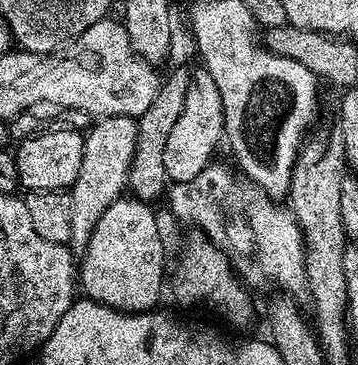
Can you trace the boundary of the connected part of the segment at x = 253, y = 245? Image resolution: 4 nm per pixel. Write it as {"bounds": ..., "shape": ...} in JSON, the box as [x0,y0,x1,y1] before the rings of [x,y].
{"bounds":[166,160,308,296],"shape":[[[219,160],[213,161],[194,180],[172,182],[166,191],[166,203],[180,224],[185,227],[200,226],[199,233],[224,251],[233,270],[240,276],[241,282],[253,291],[259,292],[267,286],[280,285],[281,291],[296,296],[305,289],[308,277],[304,267],[304,237],[291,209],[284,210],[265,190],[254,184],[239,169],[231,165],[223,166]]]}

